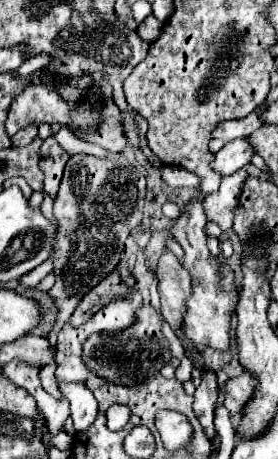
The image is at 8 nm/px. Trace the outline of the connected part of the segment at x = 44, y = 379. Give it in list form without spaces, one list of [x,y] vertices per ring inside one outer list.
[[[47,364],[41,372],[39,372],[39,376],[41,376],[41,384],[43,384],[43,388],[45,388],[45,392],[49,392],[53,398],[63,398],[63,394],[59,394],[59,388],[57,388],[57,384],[55,384],[55,364]]]

